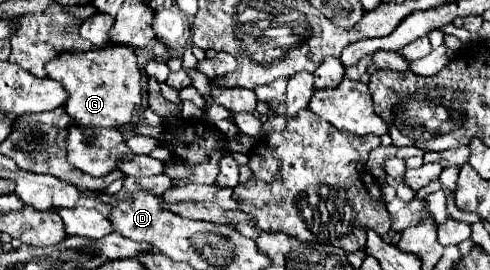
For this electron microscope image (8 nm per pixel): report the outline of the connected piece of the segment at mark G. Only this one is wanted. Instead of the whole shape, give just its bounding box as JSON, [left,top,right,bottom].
[45,45,141,127]

